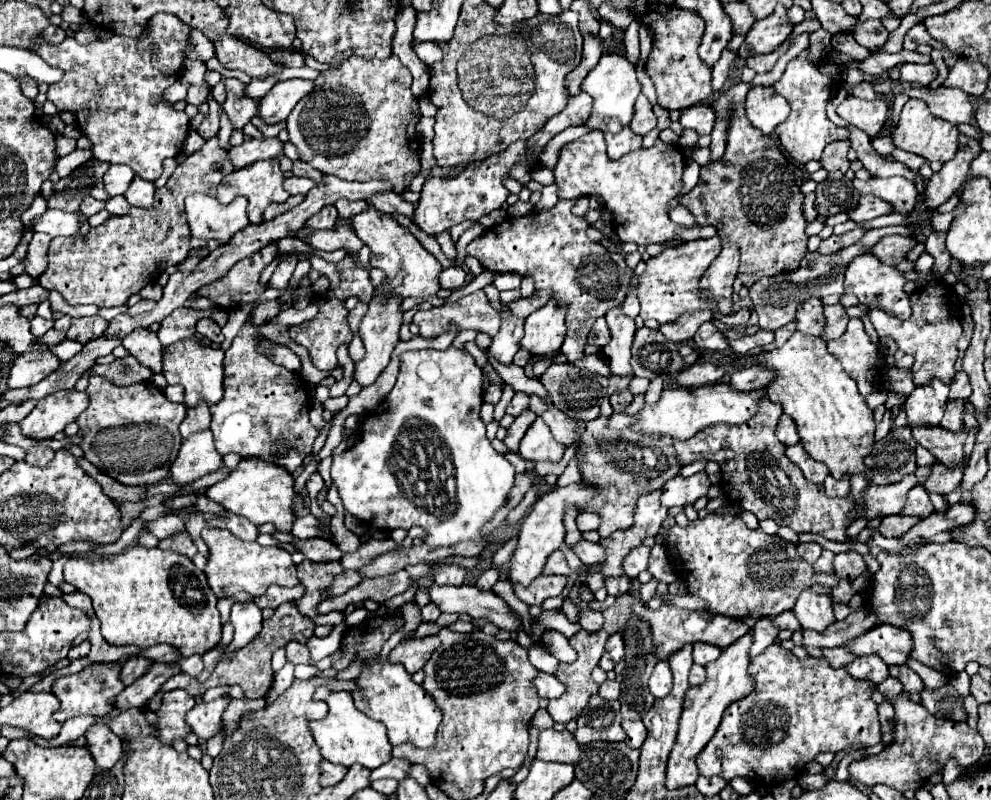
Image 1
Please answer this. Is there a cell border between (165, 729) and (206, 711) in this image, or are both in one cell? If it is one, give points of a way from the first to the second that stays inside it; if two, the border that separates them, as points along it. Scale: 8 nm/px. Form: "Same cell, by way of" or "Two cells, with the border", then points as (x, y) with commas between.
Two cells, with the border (192, 732), (187, 722), (185, 722), (185, 716), (196, 706), (196, 704)

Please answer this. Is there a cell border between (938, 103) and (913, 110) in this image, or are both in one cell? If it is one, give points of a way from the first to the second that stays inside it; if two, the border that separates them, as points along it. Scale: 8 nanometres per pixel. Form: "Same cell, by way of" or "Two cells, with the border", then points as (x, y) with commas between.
Two cells, with the border (911, 99), (922, 100), (927, 104), (933, 116), (957, 125)

